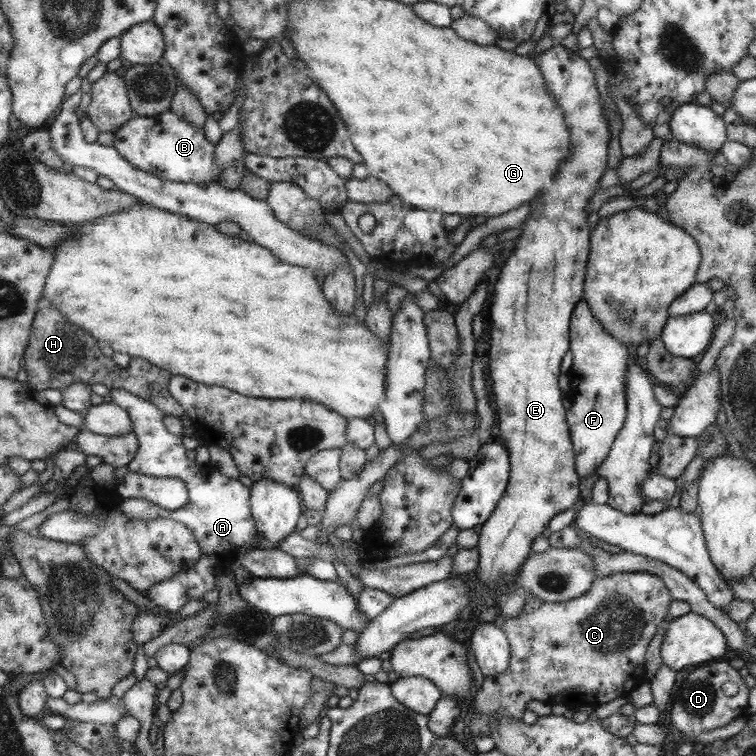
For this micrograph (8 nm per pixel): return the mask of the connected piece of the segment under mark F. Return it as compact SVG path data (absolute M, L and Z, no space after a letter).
M583 300L573 309L569 334L572 365L567 372L571 386L568 393L571 403L567 412L568 426L572 432L573 451L576 452L577 474L586 477L600 468L627 417L625 390L629 347L613 338L595 320L588 303Z

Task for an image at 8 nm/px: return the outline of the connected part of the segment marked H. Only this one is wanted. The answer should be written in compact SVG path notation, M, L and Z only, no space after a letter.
M40 300L36 317L33 318L32 332L29 333L28 348L25 349L22 366L27 373L26 384L35 391L45 388L63 389L74 382L85 384L104 384L108 389L123 389L129 394L139 395L153 406L159 408L163 415L180 418L184 416L183 408L169 394L168 382L171 377L169 372L159 370L157 366L149 364L144 358L134 358L127 364L127 368L121 368L113 364L111 357L105 358L97 342L83 334L79 328L71 326L65 318L61 318L59 312L51 308L51 303Z

